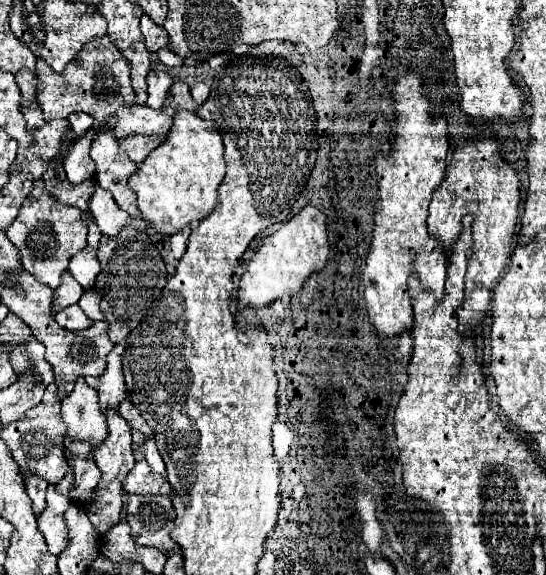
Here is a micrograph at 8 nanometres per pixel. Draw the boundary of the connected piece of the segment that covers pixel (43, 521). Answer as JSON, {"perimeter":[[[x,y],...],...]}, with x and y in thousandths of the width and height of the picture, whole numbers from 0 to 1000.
{"perimeter":[[[90,843],[86,854],[86,878],[68,896],[68,920],[82,930],[82,944],[93,965],[108,965],[123,948],[123,923],[119,923],[119,903],[115,892],[130,878],[130,871],[104,857],[97,843]]]}

